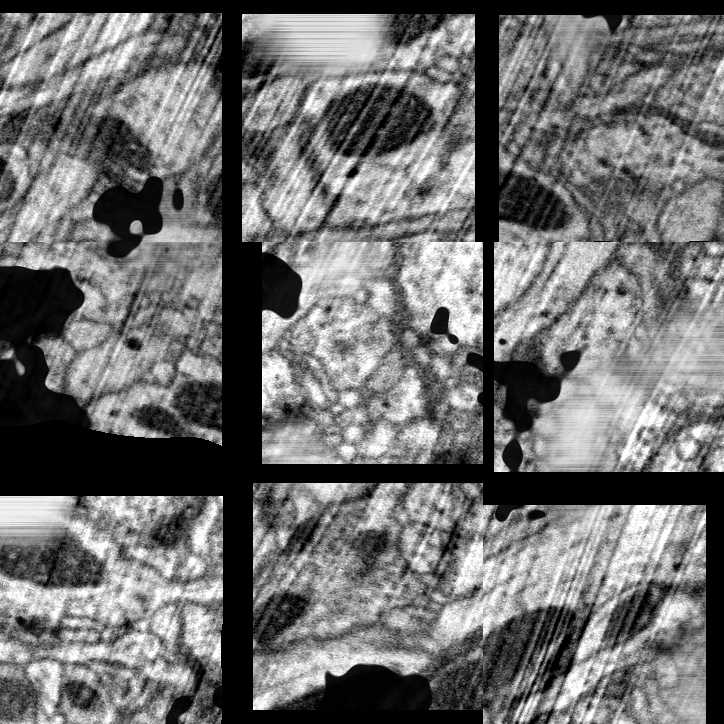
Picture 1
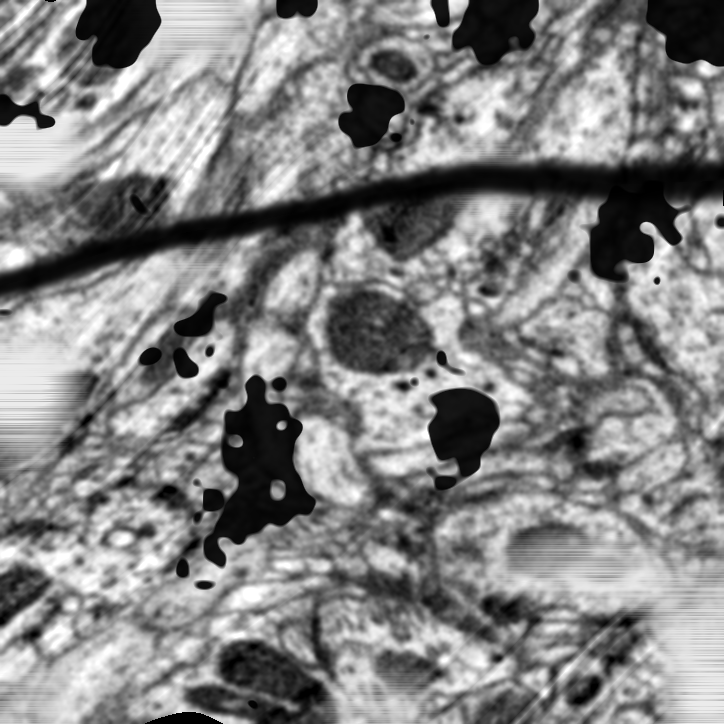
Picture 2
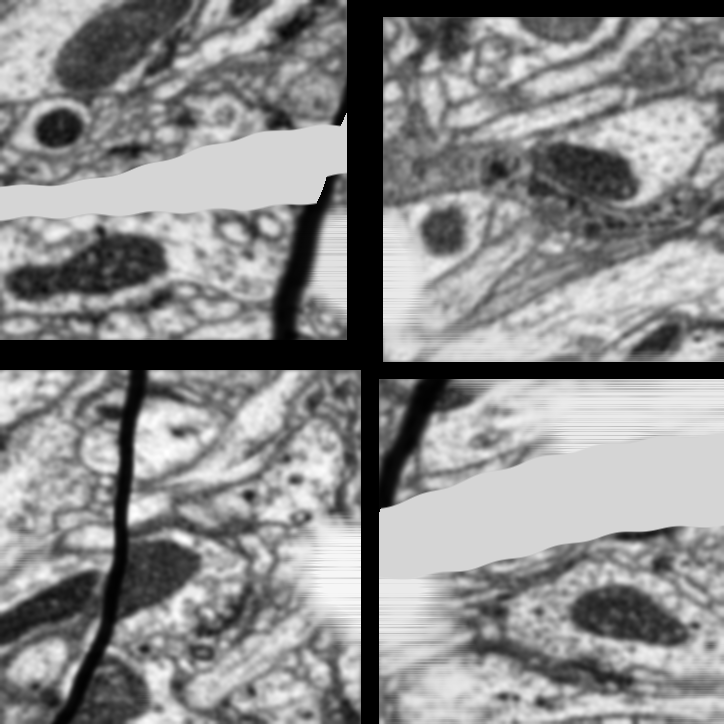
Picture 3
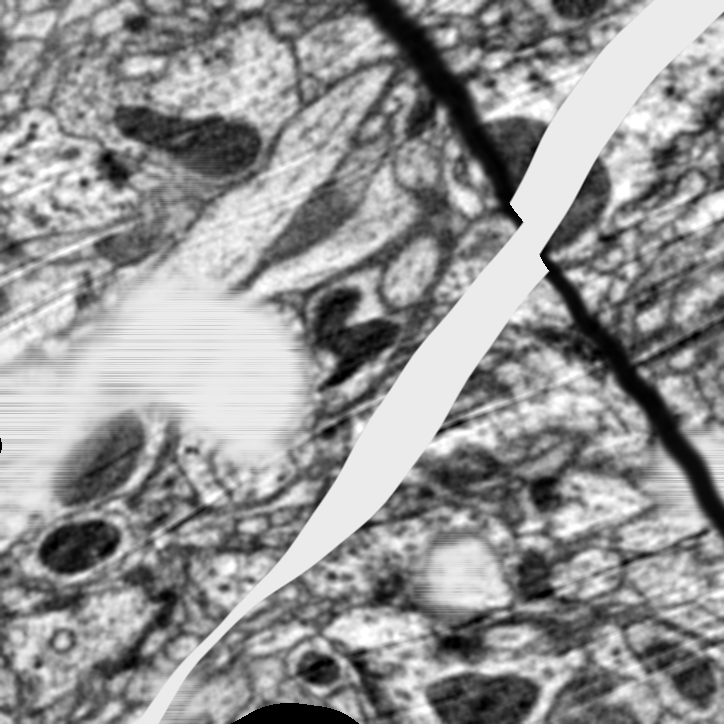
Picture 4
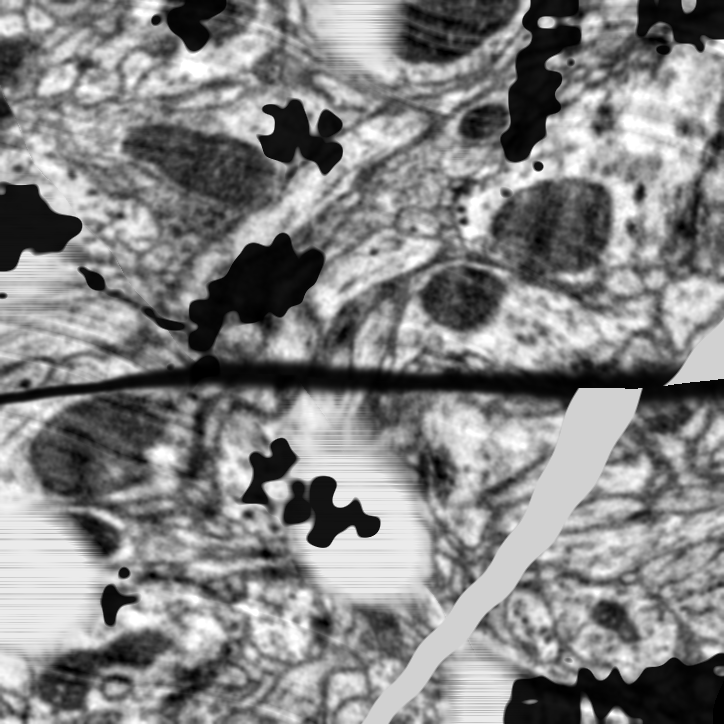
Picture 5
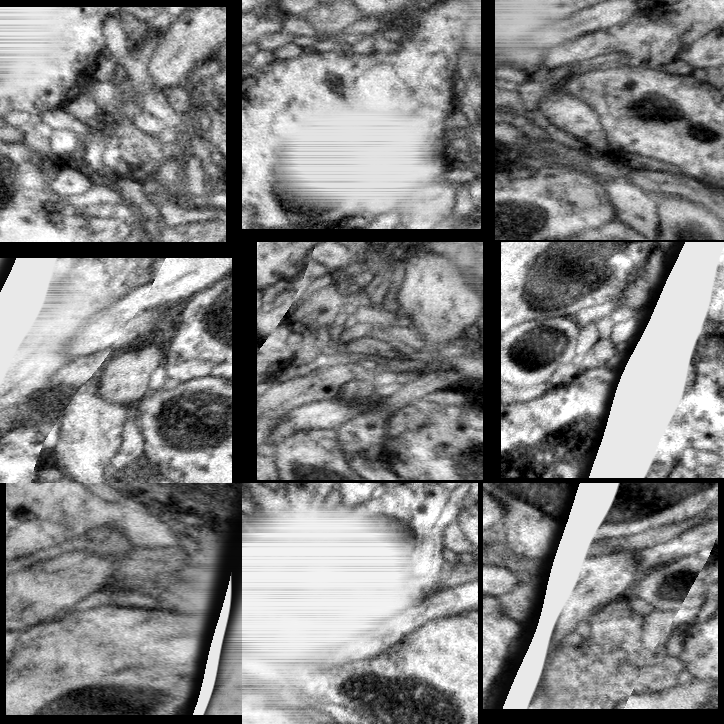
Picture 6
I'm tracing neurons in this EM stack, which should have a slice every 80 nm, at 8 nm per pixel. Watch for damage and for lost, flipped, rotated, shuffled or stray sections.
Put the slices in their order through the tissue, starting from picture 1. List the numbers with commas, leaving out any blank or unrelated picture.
1, 3, 2, 6, 5, 4

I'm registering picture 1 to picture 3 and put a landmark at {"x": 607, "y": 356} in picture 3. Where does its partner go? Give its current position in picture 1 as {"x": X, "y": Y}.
{"x": 601, "y": 610}

